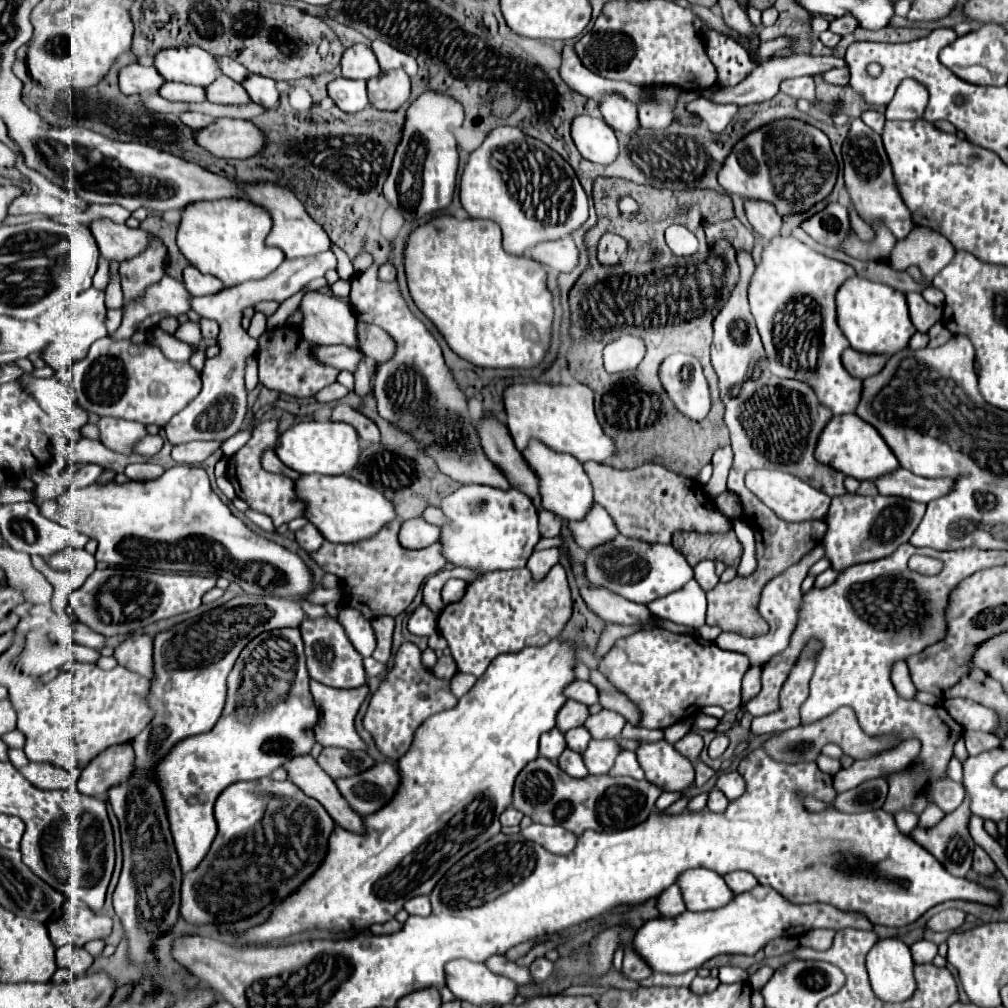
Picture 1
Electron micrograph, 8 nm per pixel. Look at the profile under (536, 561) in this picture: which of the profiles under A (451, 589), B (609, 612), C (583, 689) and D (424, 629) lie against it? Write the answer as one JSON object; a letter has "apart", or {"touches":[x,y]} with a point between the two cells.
{"A":"apart","B":"apart","C":"apart","D":"apart"}

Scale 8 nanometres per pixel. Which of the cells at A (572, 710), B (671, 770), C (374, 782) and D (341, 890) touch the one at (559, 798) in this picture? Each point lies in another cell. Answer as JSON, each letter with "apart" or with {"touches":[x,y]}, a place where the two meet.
{"A":"apart","B":{"touches":[654,784]},"C":"apart","D":{"touches":[517,775]}}

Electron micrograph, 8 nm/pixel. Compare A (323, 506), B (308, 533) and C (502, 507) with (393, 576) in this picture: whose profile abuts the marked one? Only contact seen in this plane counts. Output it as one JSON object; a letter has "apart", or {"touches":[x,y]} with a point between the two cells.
{"A":{"touches":[363,539]},"B":{"touches":[318,548]},"C":{"touches":[441,554]}}

